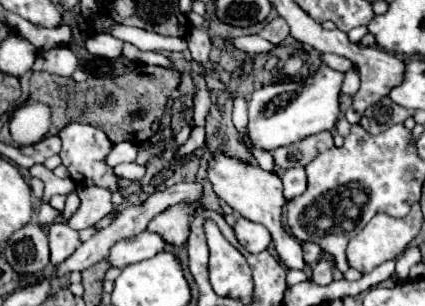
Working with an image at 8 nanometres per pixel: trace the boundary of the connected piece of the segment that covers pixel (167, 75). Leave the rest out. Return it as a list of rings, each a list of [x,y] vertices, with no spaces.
[[[139,66],[133,72],[125,74],[125,76],[117,76],[117,78],[101,78],[93,84],[93,78],[85,80],[85,82],[75,82],[73,78],[61,78],[49,72],[33,72],[31,76],[31,102],[41,102],[47,104],[51,108],[51,134],[59,132],[65,124],[69,122],[89,122],[99,126],[113,144],[117,142],[133,142],[133,144],[141,144],[147,138],[151,138],[153,134],[157,134],[159,130],[159,120],[165,112],[165,104],[167,98],[171,94],[173,88],[177,88],[179,84],[179,72],[171,70],[171,68],[161,68],[161,66]]]

